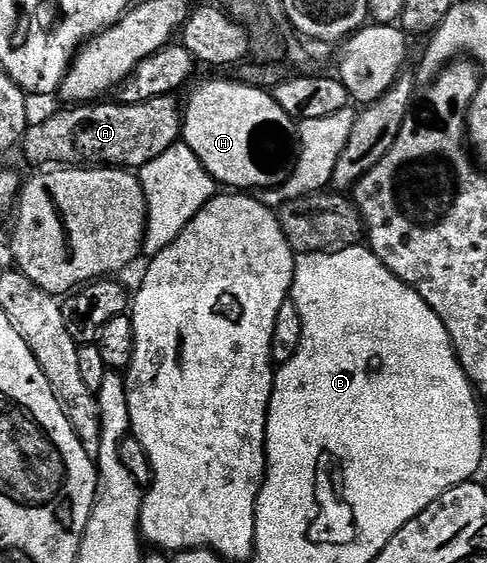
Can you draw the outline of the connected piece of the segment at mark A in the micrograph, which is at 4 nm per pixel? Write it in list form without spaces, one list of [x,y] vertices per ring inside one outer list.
[[[176,95],[171,96],[152,96],[147,102],[135,102],[134,104],[123,104],[120,102],[112,102],[113,104],[101,104],[102,102],[81,102],[76,106],[62,107],[47,122],[39,125],[30,125],[26,130],[23,141],[23,149],[25,148],[25,156],[33,164],[41,164],[37,166],[108,166],[110,168],[123,168],[126,170],[139,170],[143,166],[147,166],[147,162],[155,162],[155,158],[159,158],[159,154],[163,154],[163,150],[171,150],[173,144],[178,143],[183,136],[183,104]]]

